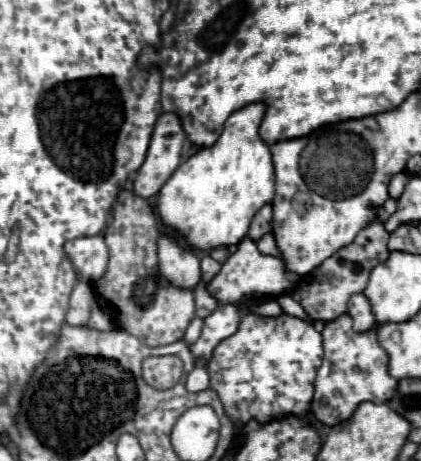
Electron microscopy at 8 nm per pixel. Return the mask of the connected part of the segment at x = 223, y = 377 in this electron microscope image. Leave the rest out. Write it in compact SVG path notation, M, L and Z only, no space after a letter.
M247 314L241 316L237 332L215 346L207 372L211 376L211 388L221 398L227 416L241 430L251 418L269 422L287 414L307 416L321 358L321 334L313 324L287 314L277 318Z

